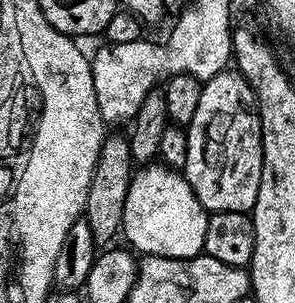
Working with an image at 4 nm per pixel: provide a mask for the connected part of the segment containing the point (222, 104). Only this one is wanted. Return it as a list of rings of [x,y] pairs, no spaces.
[[[226,69],[203,83],[197,113],[193,113],[193,121],[186,132],[189,157],[182,174],[186,175],[201,205],[208,212],[250,212],[261,185],[263,138],[259,111],[255,108],[255,94],[238,70]]]

